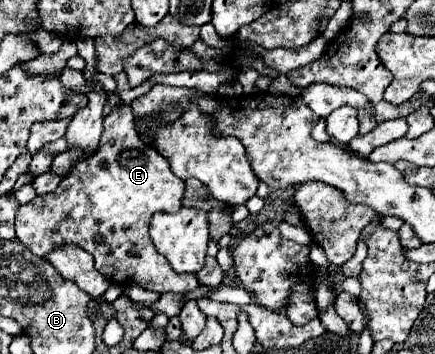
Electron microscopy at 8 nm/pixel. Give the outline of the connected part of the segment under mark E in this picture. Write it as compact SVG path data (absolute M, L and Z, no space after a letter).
M120 103L112 109L110 115L104 117L104 133L100 139L100 149L96 157L88 157L80 163L76 163L70 173L60 181L56 191L48 195L40 195L32 199L30 203L22 205L16 213L16 239L24 243L36 257L46 257L52 249L58 249L62 245L78 245L86 249L94 261L98 273L102 273L108 281L118 283L120 287L138 285L148 291L156 293L186 293L194 291L198 287L198 281L194 275L188 273L176 273L166 257L162 257L148 235L150 217L156 211L170 211L176 213L182 207L182 195L184 195L184 181L178 179L168 165L168 159L162 157L152 145L148 145L134 129L134 113L128 103Z

